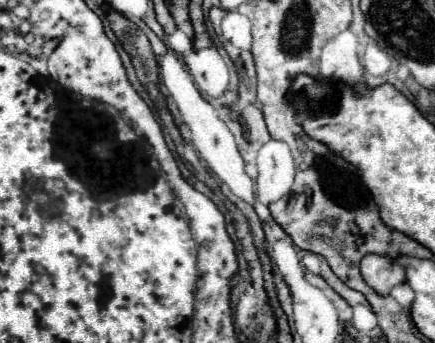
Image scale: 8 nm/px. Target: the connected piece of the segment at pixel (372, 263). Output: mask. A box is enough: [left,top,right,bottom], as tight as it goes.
[361,254,405,294]

